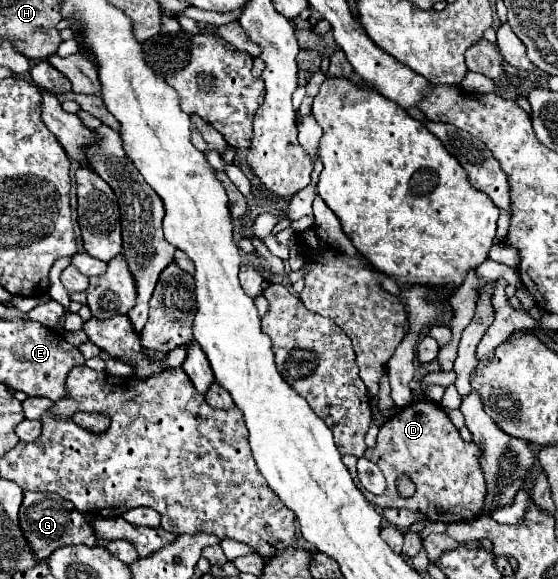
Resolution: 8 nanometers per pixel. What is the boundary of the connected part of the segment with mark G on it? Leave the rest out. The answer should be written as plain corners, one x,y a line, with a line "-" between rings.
25,492
19,508
19,526
29,548
33,550
33,556
41,560
47,560
51,552
55,552
61,546
95,546
97,542
95,532
93,528
89,528
89,522
83,518
83,514
69,500
53,492

